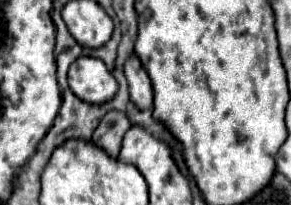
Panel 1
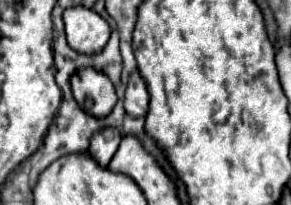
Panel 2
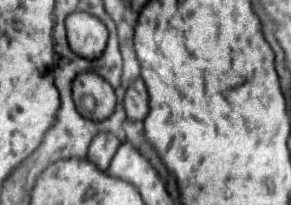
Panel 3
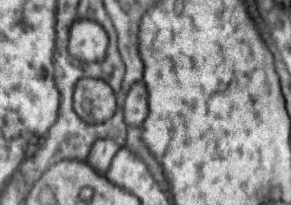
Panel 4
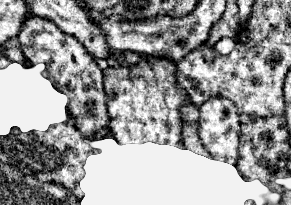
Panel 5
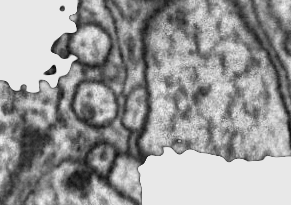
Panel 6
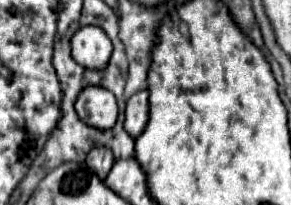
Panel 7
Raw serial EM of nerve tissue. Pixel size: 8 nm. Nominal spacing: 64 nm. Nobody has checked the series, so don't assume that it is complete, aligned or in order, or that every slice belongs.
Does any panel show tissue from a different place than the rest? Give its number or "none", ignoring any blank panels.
5

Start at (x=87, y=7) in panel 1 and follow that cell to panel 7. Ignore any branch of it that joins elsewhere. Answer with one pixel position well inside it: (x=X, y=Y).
(x=91, y=47)

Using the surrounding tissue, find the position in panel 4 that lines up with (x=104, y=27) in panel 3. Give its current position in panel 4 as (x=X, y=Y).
(x=104, y=27)

